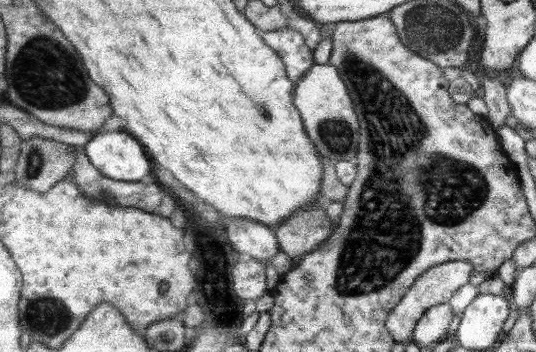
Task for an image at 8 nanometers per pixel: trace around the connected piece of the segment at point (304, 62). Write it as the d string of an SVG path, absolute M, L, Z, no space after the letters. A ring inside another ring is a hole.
M282 28L273 32L259 31L261 38L278 52L284 62L287 78L299 82L314 64L313 51L304 43L300 32L292 28Z

